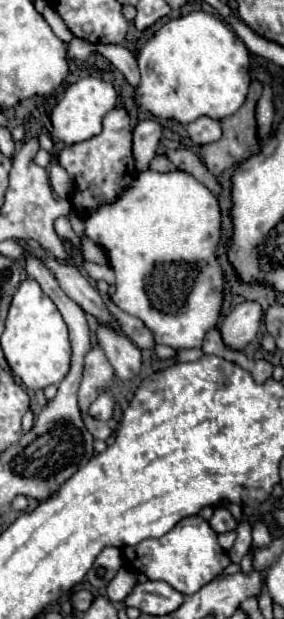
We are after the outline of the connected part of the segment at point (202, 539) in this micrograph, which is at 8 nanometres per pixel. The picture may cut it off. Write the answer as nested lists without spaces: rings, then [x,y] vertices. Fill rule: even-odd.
[[[201,516],[181,520],[171,532],[161,538],[147,538],[137,546],[127,546],[123,548],[123,554],[129,564],[139,572],[147,574],[149,580],[163,580],[185,596],[199,592],[203,584],[211,582],[215,576],[221,574],[225,566],[231,564],[227,552],[217,542],[217,534]]]

